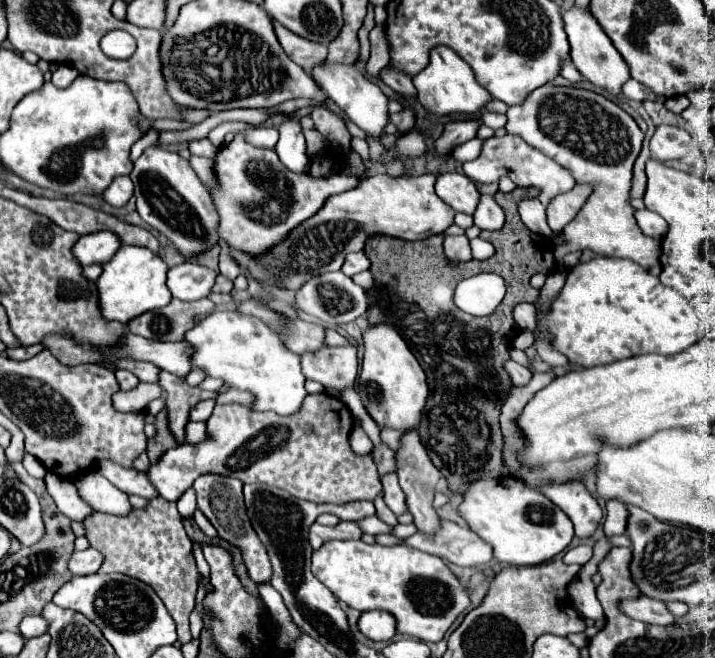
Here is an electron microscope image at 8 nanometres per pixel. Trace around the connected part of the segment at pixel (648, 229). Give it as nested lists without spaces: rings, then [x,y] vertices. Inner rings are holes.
[[[648,209],[636,211],[636,221],[638,221],[644,235],[650,235],[650,237],[656,237],[656,239],[662,239],[668,231],[666,221],[658,213],[648,211]]]

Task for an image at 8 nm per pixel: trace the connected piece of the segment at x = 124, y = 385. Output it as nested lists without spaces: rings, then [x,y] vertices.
[[[116,369],[116,379],[118,379],[122,391],[130,391],[130,389],[134,389],[140,383],[138,377],[134,377],[134,373],[122,371],[122,369]]]

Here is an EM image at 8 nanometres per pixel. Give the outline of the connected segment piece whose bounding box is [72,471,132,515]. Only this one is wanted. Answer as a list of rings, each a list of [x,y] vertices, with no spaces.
[[[98,471],[78,475],[76,479],[72,479],[72,483],[76,485],[80,497],[84,497],[84,501],[88,501],[96,511],[110,513],[110,515],[126,515],[132,509],[128,495],[116,489]]]

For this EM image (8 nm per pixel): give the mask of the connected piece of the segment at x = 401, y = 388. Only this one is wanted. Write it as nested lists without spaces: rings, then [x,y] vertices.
[[[384,323],[366,329],[364,351],[366,353],[362,359],[362,373],[358,377],[356,391],[362,399],[366,413],[380,429],[390,427],[400,433],[416,431],[428,397],[428,383],[420,363],[408,349],[408,345],[402,341],[400,333],[392,325]]]

